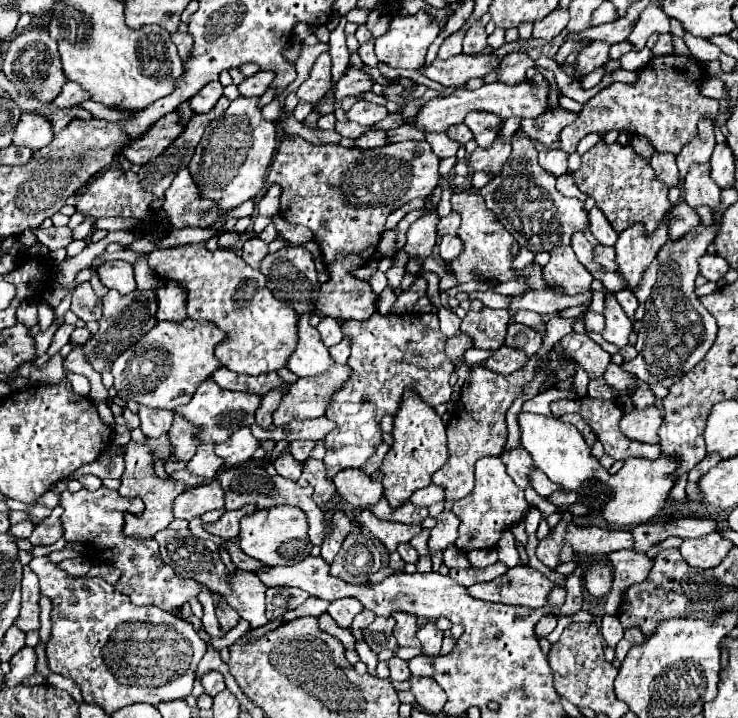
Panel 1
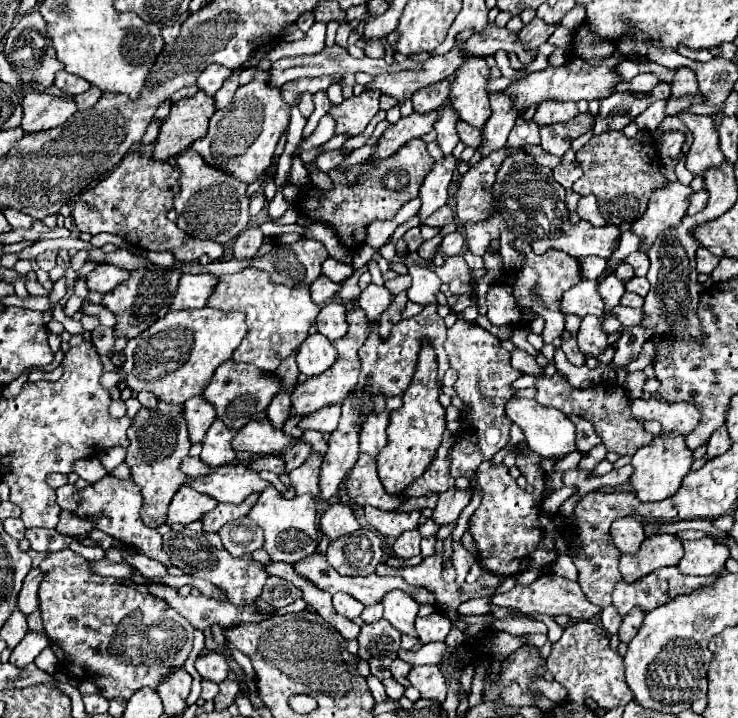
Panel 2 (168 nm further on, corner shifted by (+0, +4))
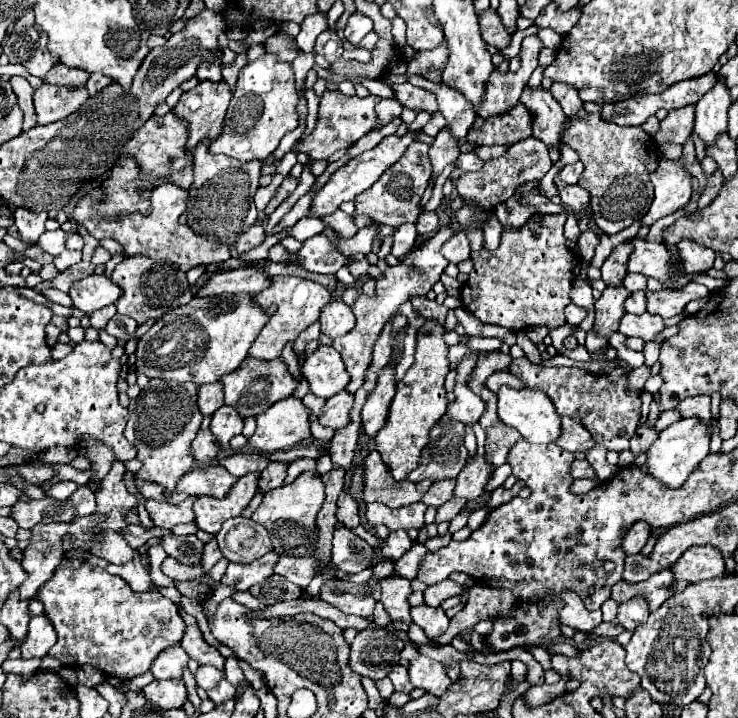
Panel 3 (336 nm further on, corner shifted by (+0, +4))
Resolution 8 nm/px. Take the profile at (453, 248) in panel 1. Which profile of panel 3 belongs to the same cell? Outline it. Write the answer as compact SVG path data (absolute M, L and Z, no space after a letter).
M458 232L454 234L444 246L442 246L442 256L452 262L452 264L460 264L464 260L470 258L470 244L468 244L468 238L464 232Z

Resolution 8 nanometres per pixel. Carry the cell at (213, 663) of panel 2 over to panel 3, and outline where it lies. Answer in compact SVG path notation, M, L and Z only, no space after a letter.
M186 626L184 638L180 644L188 652L188 656L194 658L198 664L210 664L216 668L224 668L224 658L220 656L220 652L214 646L210 646L202 638L202 632L198 626Z

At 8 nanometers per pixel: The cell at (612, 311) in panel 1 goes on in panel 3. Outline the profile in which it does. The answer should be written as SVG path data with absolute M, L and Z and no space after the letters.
M622 242L618 244L612 254L606 258L606 262L602 264L602 280L606 284L618 284L618 280L622 280L626 276L626 262L632 254L634 246L630 242Z

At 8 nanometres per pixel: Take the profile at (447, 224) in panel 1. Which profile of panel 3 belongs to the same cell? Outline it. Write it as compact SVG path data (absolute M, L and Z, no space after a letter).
M422 210L418 220L416 220L416 230L418 234L430 234L438 228L438 214L436 212L426 212Z

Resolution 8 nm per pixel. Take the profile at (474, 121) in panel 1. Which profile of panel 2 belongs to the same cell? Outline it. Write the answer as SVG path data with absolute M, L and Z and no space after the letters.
M484 58L468 60L458 68L450 90L450 98L460 120L478 130L482 130L490 118L490 102L486 92L486 80L490 78L488 70L490 68Z

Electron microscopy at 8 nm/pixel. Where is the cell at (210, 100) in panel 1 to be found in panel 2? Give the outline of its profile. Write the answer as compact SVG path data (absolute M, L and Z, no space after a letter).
M210 64L200 76L198 76L198 88L206 94L206 96L214 96L214 92L224 84L224 80L230 76L232 72L228 68L222 68L220 64Z

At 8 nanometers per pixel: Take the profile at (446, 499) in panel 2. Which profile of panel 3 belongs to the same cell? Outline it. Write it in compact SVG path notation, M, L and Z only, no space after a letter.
M478 422L472 428L474 428L474 434L478 438L478 448L476 448L476 454L472 456L472 460L458 474L456 490L454 490L456 498L466 498L466 500L476 500L484 492L484 486L488 484L488 480L494 474L494 466L488 464L484 458L486 434L482 432Z

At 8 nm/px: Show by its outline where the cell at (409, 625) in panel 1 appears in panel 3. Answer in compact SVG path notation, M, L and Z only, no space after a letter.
M392 574L380 582L382 586L382 604L384 610L390 614L392 620L402 620L406 624L412 624L410 620L410 604L408 604L408 594L412 594L410 580Z

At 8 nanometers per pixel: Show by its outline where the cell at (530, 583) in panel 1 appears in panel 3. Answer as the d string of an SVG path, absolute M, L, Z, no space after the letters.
M562 592L562 598L566 602L566 606L562 608L562 614L560 614L562 624L566 624L574 630L580 630L580 632L590 632L602 622L602 612L600 610L594 610L594 612L586 610L586 606L582 604L578 594Z

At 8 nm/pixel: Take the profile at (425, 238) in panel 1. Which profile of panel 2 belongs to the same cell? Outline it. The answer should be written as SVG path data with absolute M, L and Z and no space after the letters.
M448 156L442 164L434 164L432 172L426 176L422 188L420 188L420 200L422 206L418 210L418 218L424 222L428 216L432 216L438 208L442 208L448 200L448 184L452 180L452 172L456 168L456 158Z

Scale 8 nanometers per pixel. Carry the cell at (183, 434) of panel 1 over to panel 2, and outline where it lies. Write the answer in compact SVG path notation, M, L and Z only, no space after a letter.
M194 396L184 404L184 420L188 424L188 434L190 434L190 444L198 444L204 440L206 430L214 422L214 408L202 400L202 396Z

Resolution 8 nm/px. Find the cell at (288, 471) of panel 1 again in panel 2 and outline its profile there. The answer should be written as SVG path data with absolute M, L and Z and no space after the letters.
M280 454L260 456L260 458L254 460L250 466L252 466L256 472L260 472L262 468L264 468L264 470L270 470L270 472L274 472L274 474L284 474L284 472L286 472L286 462L284 462L284 458L282 458Z

